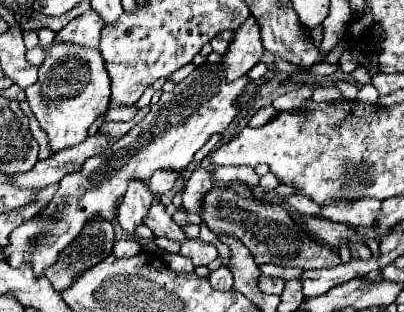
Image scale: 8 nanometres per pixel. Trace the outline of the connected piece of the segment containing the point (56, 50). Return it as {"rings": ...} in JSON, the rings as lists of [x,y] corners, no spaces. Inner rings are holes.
{"rings":[[[49,45],[45,51],[49,57],[39,67],[39,79],[35,85],[27,87],[25,93],[39,127],[49,137],[49,151],[55,155],[85,141],[87,129],[97,119],[97,113],[109,107],[111,79],[101,53],[95,49],[81,49],[77,45]]]}

